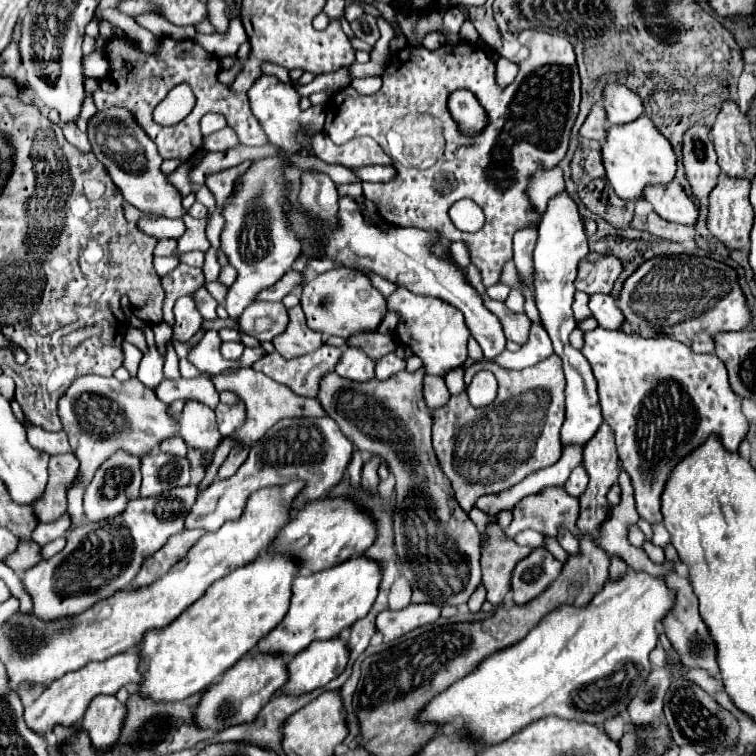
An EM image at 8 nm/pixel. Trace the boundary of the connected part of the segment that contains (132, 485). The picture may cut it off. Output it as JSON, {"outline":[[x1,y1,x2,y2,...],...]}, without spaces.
{"outline":[[123,450,115,452,109,460,101,464,101,468,95,472,91,484,85,490,83,506,85,506,85,518,89,522,101,522,105,518,115,518,125,510,129,500,139,496,139,484,141,484,141,472,139,472,139,458,131,456]]}

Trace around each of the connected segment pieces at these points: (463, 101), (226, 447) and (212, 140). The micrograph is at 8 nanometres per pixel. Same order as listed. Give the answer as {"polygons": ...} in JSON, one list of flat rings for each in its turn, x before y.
{"polygons":[[[457,90,449,96,449,112,467,138,475,138,487,126,485,108,469,90]],[[229,437,222,439,214,452,212,463,207,469,207,474,205,474,205,480,199,484,199,488,205,488,205,486,209,486,209,484,216,479,220,466,226,460,231,448,237,444,237,441,232,440]],[[229,126,215,132,215,134,209,134,207,138,203,138,203,148,209,148,209,152,229,150,229,148,235,148,238,144,237,134]]]}

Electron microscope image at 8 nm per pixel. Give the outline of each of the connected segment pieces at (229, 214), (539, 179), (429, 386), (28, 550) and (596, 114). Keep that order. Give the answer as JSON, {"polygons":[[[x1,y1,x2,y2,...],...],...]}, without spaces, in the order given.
{"polygons":[[[263,158,253,162,253,166,243,174,243,188,227,200,223,216,225,228,221,232,221,250,227,254,229,264,237,268,239,276,229,288,225,308,233,320,237,320,245,306,249,306,255,296,273,286,301,252,301,240,289,228,285,218,285,192,289,180,283,174,285,162,281,158]],[[561,168,541,170,529,182,529,200,543,214,545,206,547,206,547,200,551,196,555,196,557,192,561,192,563,188,565,188,565,184,563,184]],[[425,376,423,395,431,414,435,408,443,406,449,400,449,396,451,396,449,390,447,390,447,386,445,386,445,376,441,376,441,378,437,378,437,376]],[[31,540,31,542,19,542,17,552,13,552,13,554,5,560,5,564,7,564,9,568,13,568,15,572,21,572,21,570,27,570,27,568,39,564,41,560,43,560,43,556,41,556,41,546]],[[593,106,585,124,581,126,579,134,583,138,591,138,591,140,605,140,605,130,607,130,607,118,605,118,605,108,603,106]]]}

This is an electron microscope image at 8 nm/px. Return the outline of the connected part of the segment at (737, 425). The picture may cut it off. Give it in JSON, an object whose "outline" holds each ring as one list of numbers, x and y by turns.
{"outline":[[599,326,591,332,585,332,585,346,581,350,597,378,603,420,609,422,615,434,619,460,633,480,637,512,647,522,661,520,659,498,669,478,669,472,681,458,685,458,693,448,703,444,711,432,717,432,721,436,721,442,727,450,737,450,739,442,745,438,749,428,747,418,741,412,741,400,737,398,737,394,733,394,733,388,729,386,725,362,721,362,717,354,696,354,685,352,684,349,683,342,671,340,667,336,641,338,637,334,605,330]]}

